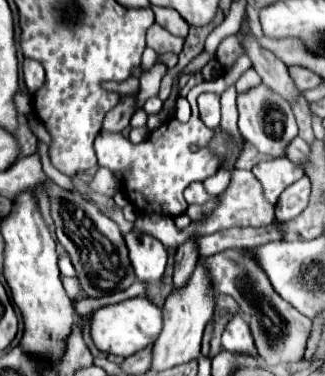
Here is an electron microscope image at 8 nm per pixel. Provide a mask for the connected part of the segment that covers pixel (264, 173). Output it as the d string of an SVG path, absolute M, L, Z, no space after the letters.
M287 157L267 159L253 167L253 175L261 181L269 203L275 203L285 187L303 177L303 169L291 163Z

